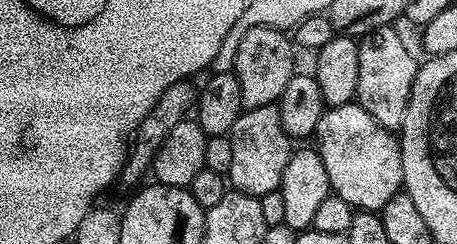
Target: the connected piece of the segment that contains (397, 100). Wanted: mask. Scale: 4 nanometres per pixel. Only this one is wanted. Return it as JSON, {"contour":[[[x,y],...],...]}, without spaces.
{"contour":[[[393,26],[376,28],[358,41],[357,90],[355,100],[377,120],[381,127],[402,129],[405,110],[409,106],[409,94],[413,90],[413,78],[419,64],[400,31]]]}

